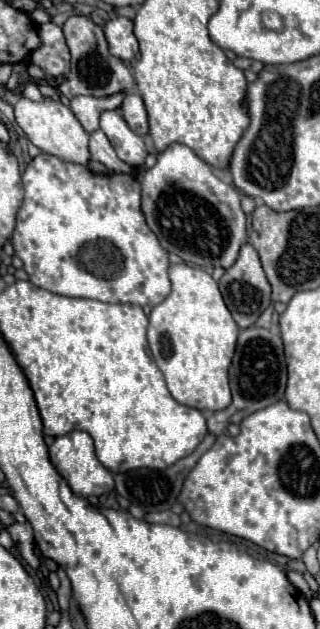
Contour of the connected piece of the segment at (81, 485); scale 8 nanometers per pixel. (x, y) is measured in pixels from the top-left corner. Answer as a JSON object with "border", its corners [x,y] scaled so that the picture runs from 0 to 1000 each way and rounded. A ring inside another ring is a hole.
{"border":[[[228,684],[203,693],[172,696],[166,709],[153,712],[153,725],[159,725],[159,734],[178,744],[178,750],[209,763],[209,769],[222,773],[222,779],[241,789],[259,789],[259,792],[272,792],[272,789],[328,789],[359,776],[353,754],[303,731],[291,700],[272,687]]]}

